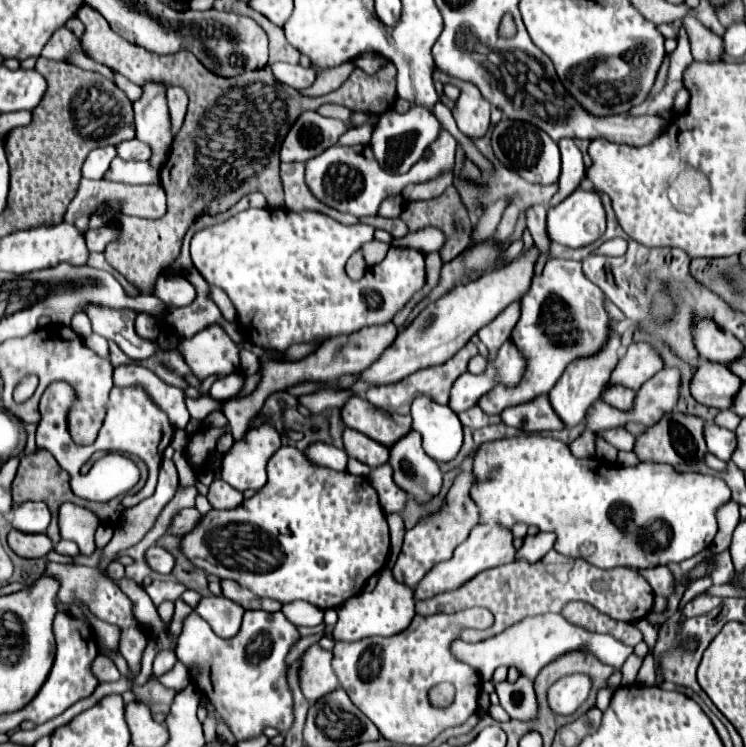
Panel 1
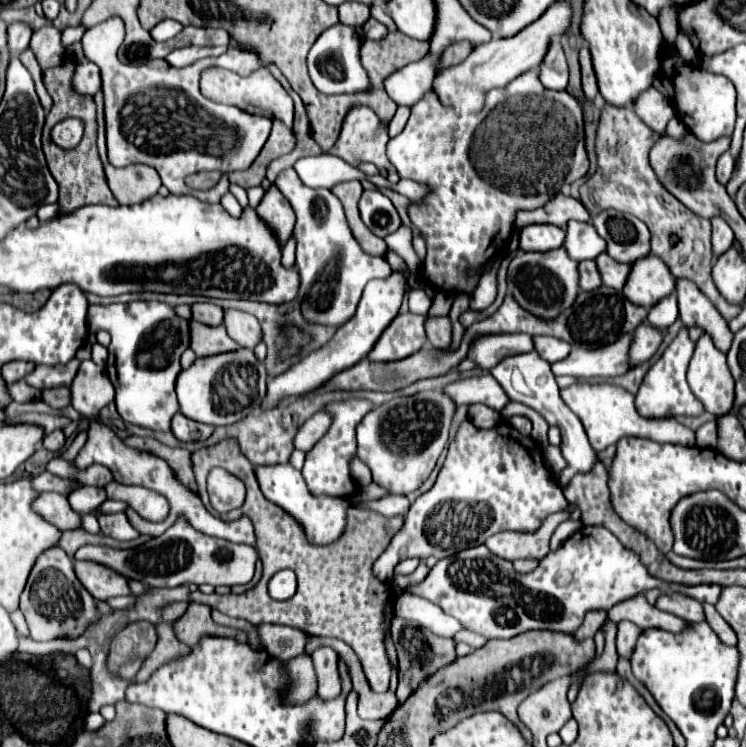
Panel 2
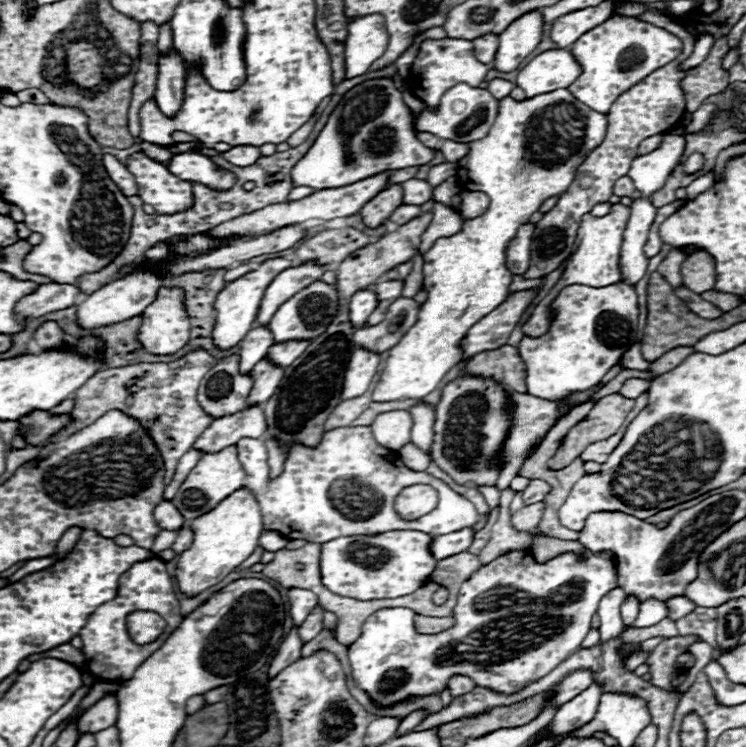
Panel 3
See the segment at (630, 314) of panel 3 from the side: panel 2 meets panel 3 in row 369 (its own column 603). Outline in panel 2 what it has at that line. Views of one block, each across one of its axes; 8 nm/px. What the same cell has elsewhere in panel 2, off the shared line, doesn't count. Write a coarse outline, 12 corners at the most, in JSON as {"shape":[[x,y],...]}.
{"shape":[[604,526],[534,572],[474,546],[410,592],[468,630],[574,634],[648,590],[716,604],[718,584],[668,584]]}

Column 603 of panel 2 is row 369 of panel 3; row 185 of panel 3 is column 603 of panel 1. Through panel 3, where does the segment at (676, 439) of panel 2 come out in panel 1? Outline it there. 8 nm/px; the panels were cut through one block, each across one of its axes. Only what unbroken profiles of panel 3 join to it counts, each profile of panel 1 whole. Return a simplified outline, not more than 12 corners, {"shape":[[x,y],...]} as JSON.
{"shape":[[482,444],[478,524],[602,570],[704,552],[722,478]]}

